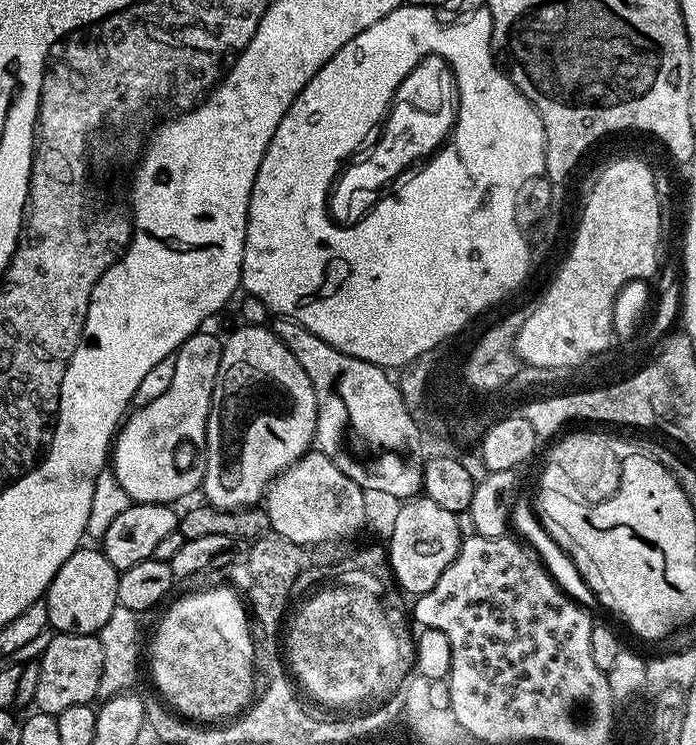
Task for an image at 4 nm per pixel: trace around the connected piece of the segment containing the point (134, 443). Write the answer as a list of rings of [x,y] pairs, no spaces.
[[[209,330],[196,332],[174,354],[174,378],[154,402],[139,405],[123,421],[110,449],[110,471],[116,475],[129,501],[170,504],[199,489],[204,482],[206,426],[212,405],[218,366],[224,345]]]

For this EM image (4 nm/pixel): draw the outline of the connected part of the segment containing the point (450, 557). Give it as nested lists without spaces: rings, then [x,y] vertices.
[[[423,494],[401,503],[394,532],[387,538],[386,547],[391,575],[396,575],[401,590],[409,592],[409,597],[415,598],[426,594],[426,590],[434,590],[434,582],[442,578],[442,570],[454,562],[462,539],[460,524],[456,520],[459,520],[457,513],[442,510],[438,502]]]

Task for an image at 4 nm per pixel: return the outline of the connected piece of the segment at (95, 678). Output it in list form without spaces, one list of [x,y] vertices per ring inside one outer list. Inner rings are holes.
[[[62,632],[53,637],[38,657],[40,673],[34,704],[39,711],[57,717],[62,710],[70,710],[70,706],[92,704],[97,699],[102,678],[102,646],[96,634],[79,636]]]

